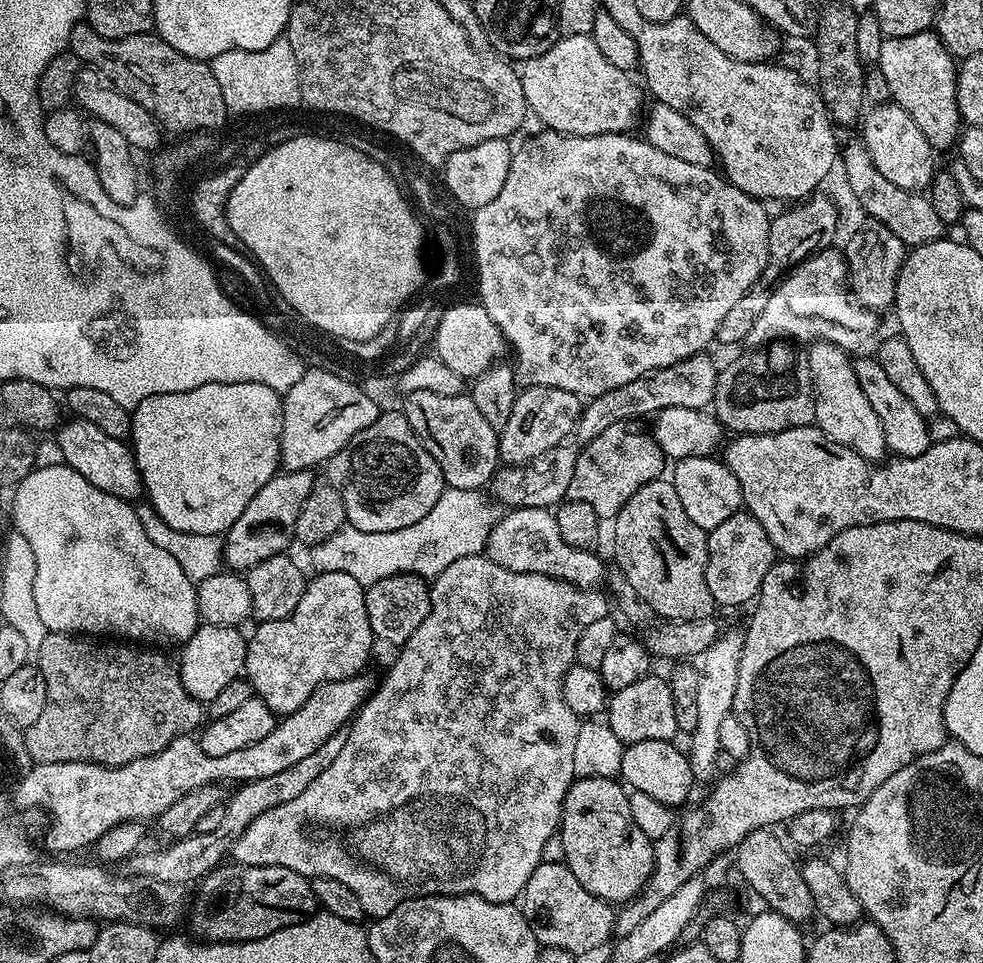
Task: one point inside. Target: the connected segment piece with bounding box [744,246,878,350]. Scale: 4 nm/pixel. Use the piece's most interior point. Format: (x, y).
(817, 289)

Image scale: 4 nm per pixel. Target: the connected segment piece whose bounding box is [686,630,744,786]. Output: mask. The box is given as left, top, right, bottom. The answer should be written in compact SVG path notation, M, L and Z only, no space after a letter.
M725 631L706 650L698 667L700 677L698 678L698 726L690 734L692 745L687 745L686 751L692 779L697 785L711 785L717 779L716 759L721 759L720 751L720 731L722 730L722 721L727 716L733 715L732 699L738 690L738 666L742 658L742 646L744 645L744 633Z

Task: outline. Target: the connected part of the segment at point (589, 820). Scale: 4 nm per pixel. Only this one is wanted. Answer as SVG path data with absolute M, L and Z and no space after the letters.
M586 776L577 779L570 786L564 799L564 813L560 819L558 839L564 851L562 860L568 869L598 898L607 900L613 906L625 904L632 900L646 886L654 866L652 853L653 841L649 840L642 830L638 830L638 822L634 822L634 814L630 814L629 793L619 779L606 776Z

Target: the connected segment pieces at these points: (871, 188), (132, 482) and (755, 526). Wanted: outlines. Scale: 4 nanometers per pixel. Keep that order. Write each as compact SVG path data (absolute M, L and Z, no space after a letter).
M856 138L850 141L845 148L843 145L842 157L846 162L847 179L850 181L851 189L858 197L869 219L892 230L908 248L945 239L946 226L942 218L938 218L927 195L908 191L904 187L894 186L894 182L889 182L879 172L878 166L874 166L863 139Z
M68 418L61 423L54 433L56 444L60 447L59 459L68 467L78 470L90 486L98 486L98 490L106 490L106 494L114 494L114 498L122 498L129 502L141 499L142 485L140 471L136 465L136 457L125 441L110 438L110 434L102 434L98 426L85 420Z
M746 510L736 512L730 518L726 518L726 522L722 522L722 526L714 526L714 530L708 533L708 557L706 558L706 586L710 586L710 594L714 594L714 602L721 608L740 608L743 604L751 605L756 597L760 594L762 586L762 578L766 578L766 574L770 570L770 566L777 559L778 553L775 546L770 542L770 538L766 534L766 530L762 530L762 522L758 522L758 518L754 518Z

